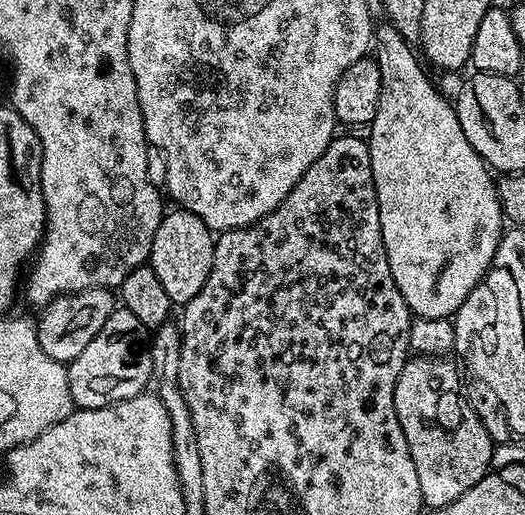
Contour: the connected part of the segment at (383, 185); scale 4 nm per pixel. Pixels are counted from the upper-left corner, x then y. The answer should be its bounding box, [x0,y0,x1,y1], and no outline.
[368,22,504,320]

